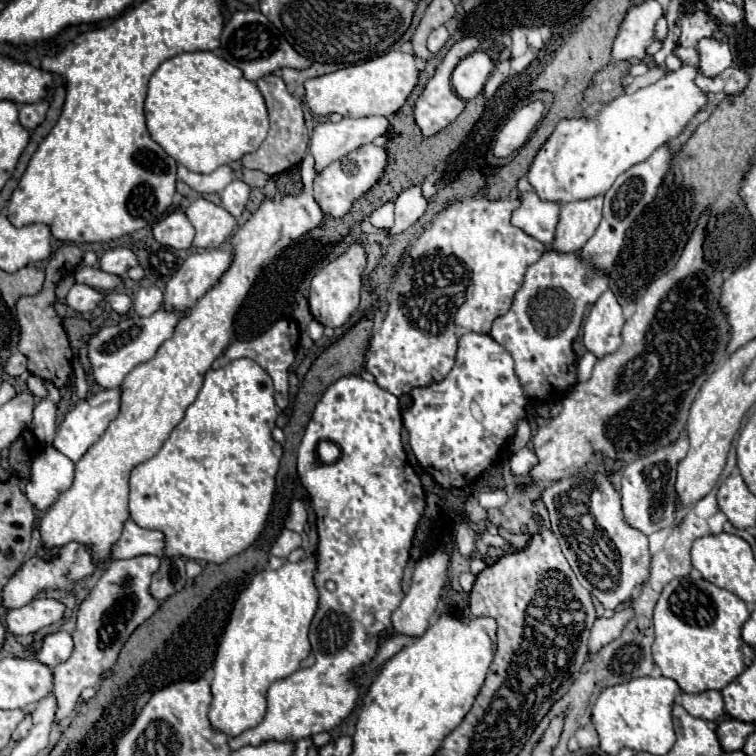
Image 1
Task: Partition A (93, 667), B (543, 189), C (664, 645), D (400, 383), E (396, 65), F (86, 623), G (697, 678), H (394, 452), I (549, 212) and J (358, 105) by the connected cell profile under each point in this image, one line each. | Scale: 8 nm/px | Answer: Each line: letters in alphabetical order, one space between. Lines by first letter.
A F
B
C G
D
E J
H
I

